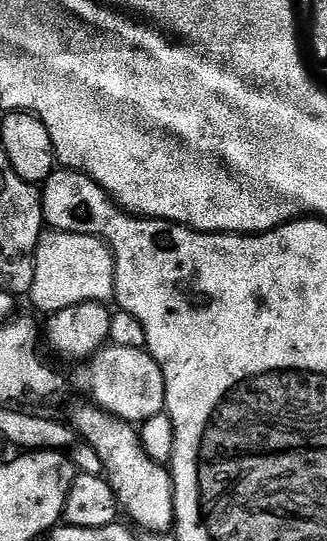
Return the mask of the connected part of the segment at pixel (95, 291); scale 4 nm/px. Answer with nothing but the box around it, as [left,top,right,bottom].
[28,232,114,315]

